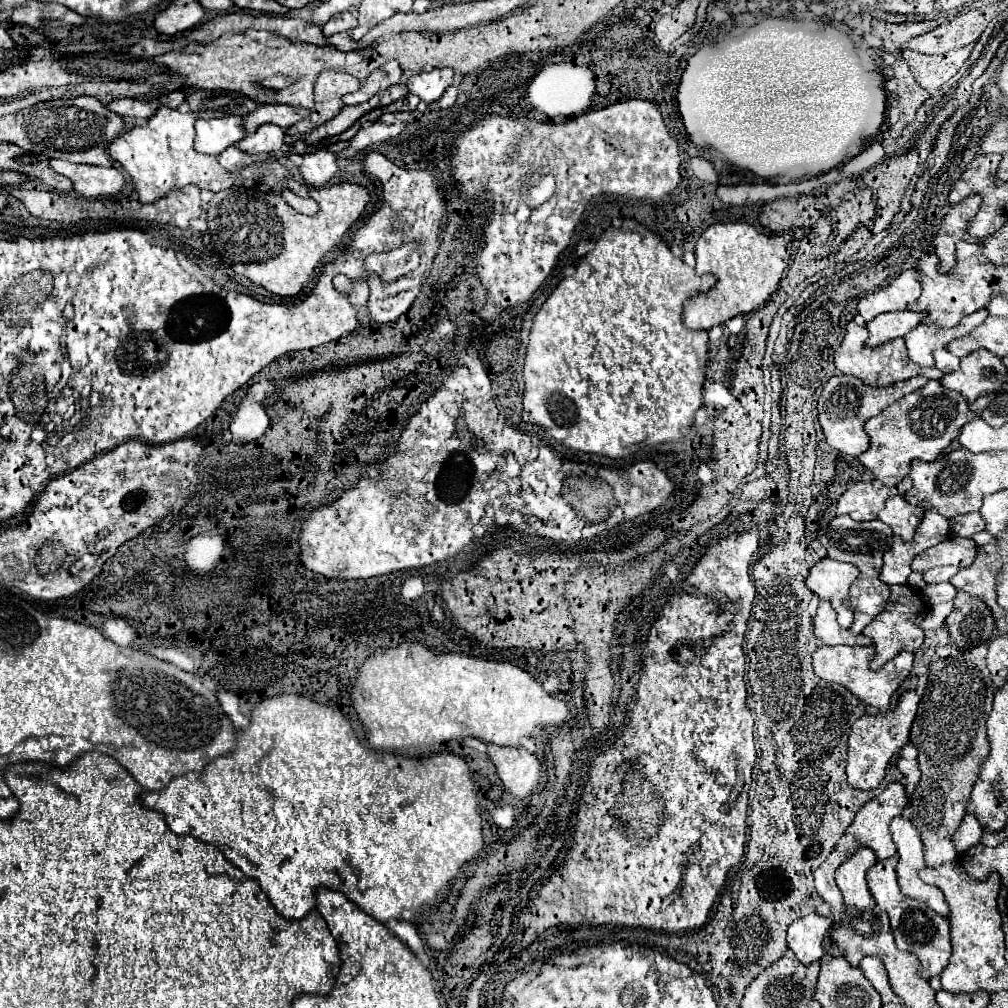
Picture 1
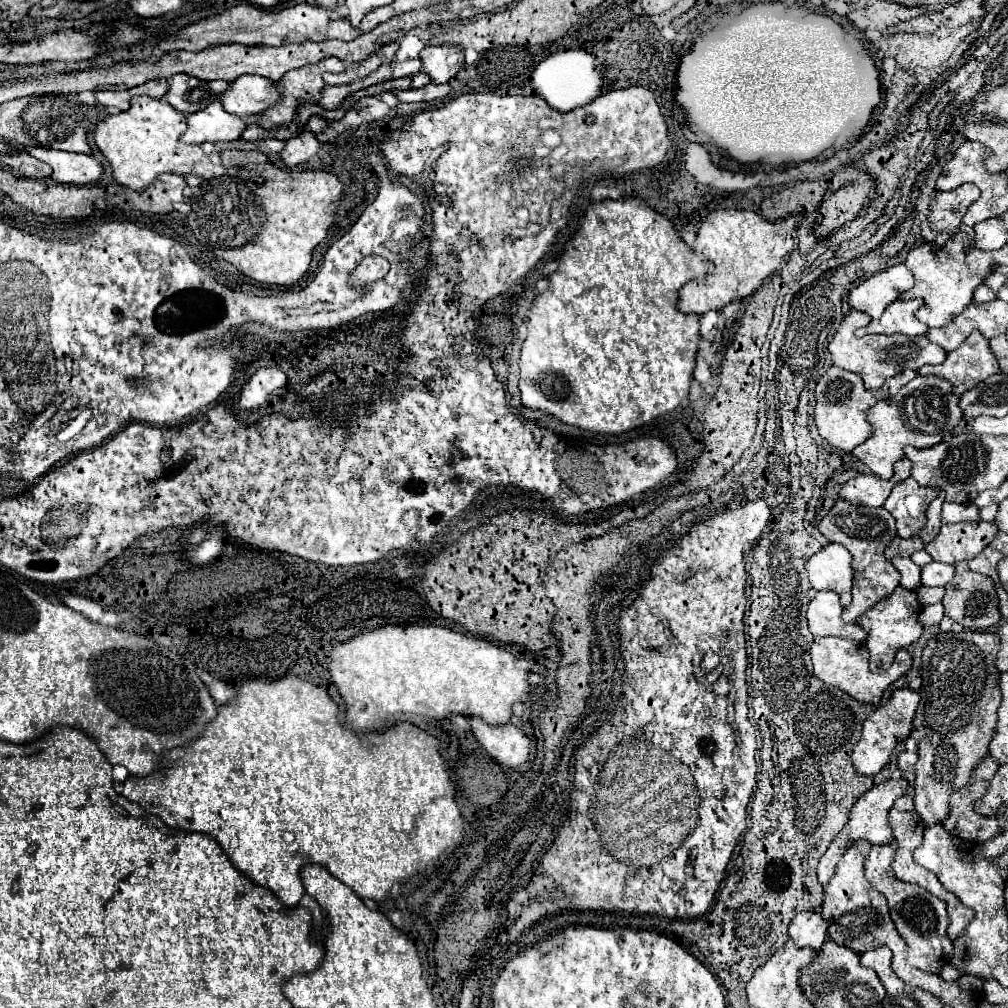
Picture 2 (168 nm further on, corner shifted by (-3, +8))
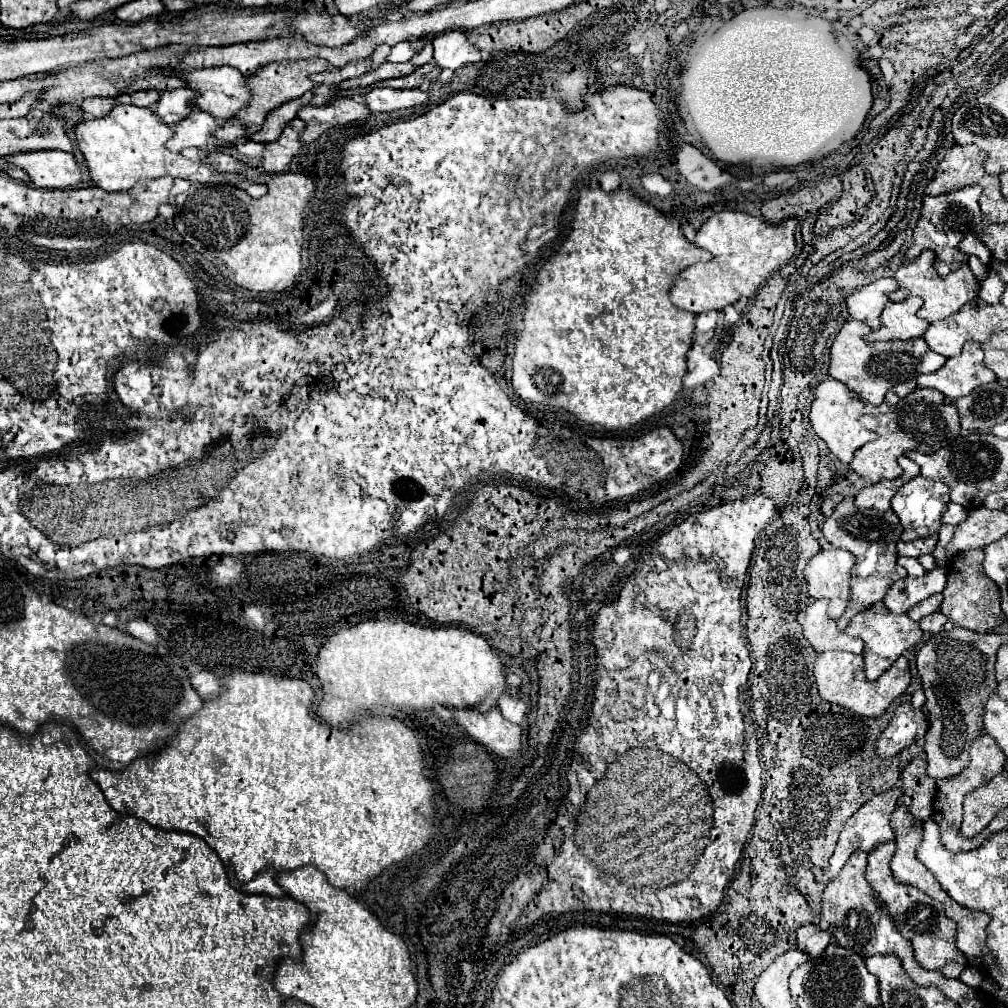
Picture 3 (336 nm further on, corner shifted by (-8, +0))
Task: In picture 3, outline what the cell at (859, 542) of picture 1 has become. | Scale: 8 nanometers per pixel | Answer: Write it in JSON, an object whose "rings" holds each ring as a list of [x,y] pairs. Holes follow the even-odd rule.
{"rings":[[[845,498],[835,512],[825,520],[823,524],[823,536],[835,546],[851,552],[855,556],[855,566],[853,566],[853,576],[851,576],[851,600],[843,616],[837,620],[839,630],[845,630],[851,618],[871,604],[883,600],[885,592],[891,588],[893,582],[901,580],[907,576],[905,568],[897,564],[897,542],[901,540],[901,524],[899,518],[889,512],[879,512],[879,510],[859,510],[853,504],[853,498]]]}

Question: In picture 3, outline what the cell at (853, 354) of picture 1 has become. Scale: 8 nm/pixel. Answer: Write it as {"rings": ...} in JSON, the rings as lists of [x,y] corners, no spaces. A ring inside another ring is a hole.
{"rings":[[[847,320],[839,330],[833,346],[831,346],[831,366],[829,374],[857,392],[863,400],[879,406],[885,398],[885,392],[895,384],[917,378],[919,374],[931,374],[939,370],[947,358],[933,352],[923,338],[915,340],[895,340],[895,342],[865,342],[861,340],[861,322]]]}

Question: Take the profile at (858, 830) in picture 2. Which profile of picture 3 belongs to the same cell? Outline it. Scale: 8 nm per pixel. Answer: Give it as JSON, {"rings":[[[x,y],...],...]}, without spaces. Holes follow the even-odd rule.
{"rings":[[[893,788],[893,790],[889,790],[889,792],[883,792],[883,794],[877,794],[873,800],[865,802],[865,804],[845,822],[843,832],[841,832],[841,836],[839,836],[839,842],[837,842],[837,848],[835,848],[835,852],[833,852],[831,860],[829,860],[829,878],[835,878],[835,876],[841,872],[841,868],[845,866],[845,862],[849,860],[849,856],[851,856],[855,850],[865,850],[865,852],[869,852],[871,848],[877,848],[879,844],[891,842],[891,840],[895,838],[895,832],[893,832],[891,826],[889,826],[889,816],[891,816],[891,812],[897,808],[897,800],[899,800],[901,794],[903,794],[903,792],[897,790],[897,788]]]}

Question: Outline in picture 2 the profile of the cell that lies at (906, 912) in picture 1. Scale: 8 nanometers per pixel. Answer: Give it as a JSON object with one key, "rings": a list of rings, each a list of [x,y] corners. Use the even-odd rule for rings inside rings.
{"rings":[[[892,840],[890,844],[884,846],[872,846],[868,858],[866,858],[866,878],[868,882],[880,890],[890,906],[890,916],[896,924],[896,930],[900,932],[900,936],[906,940],[908,944],[908,964],[914,968],[920,968],[924,972],[934,972],[938,974],[946,964],[950,964],[950,958],[954,954],[954,946],[946,934],[946,928],[950,924],[948,912],[946,912],[946,904],[936,898],[934,894],[930,894],[928,890],[916,886],[916,884],[908,884],[902,882],[894,876],[892,872],[892,858],[896,854],[896,842]]]}

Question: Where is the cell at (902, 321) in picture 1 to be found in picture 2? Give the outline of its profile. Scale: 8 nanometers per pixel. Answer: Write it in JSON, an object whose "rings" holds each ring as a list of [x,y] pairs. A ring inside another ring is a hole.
{"rings":[[[894,300],[878,320],[872,320],[868,326],[858,328],[858,336],[864,334],[906,334],[920,336],[926,334],[928,326],[922,324],[914,314],[922,306],[922,300]]]}

